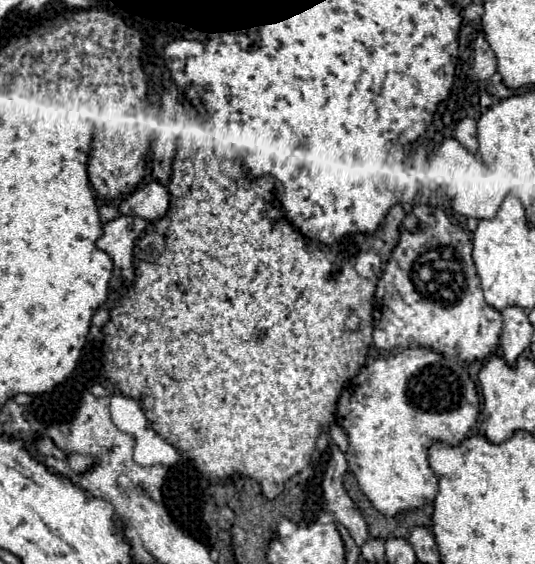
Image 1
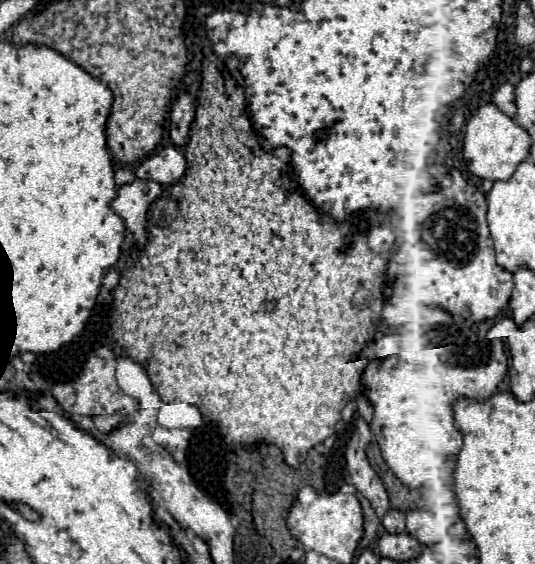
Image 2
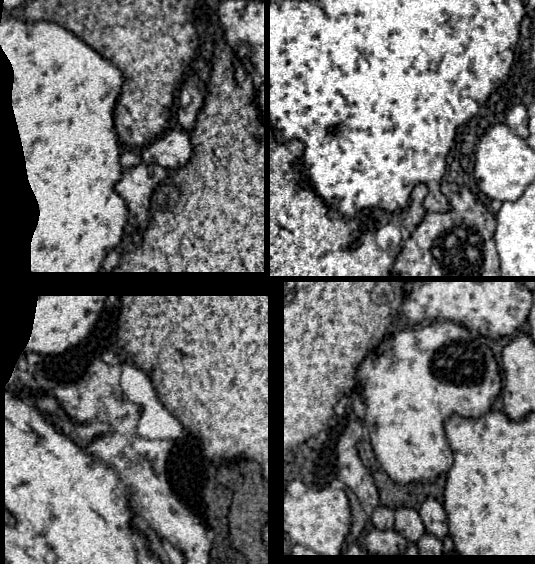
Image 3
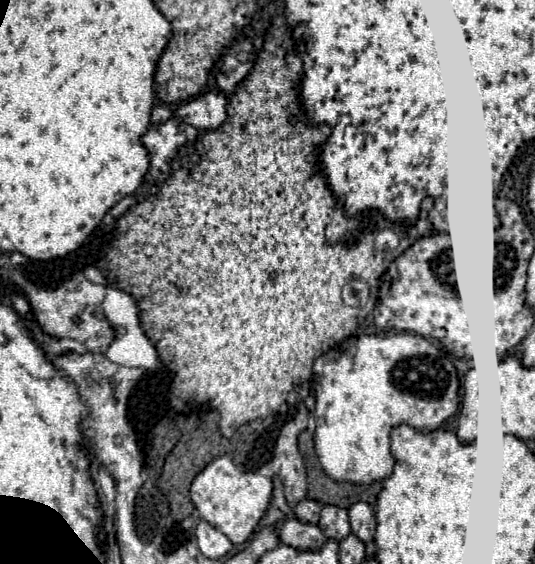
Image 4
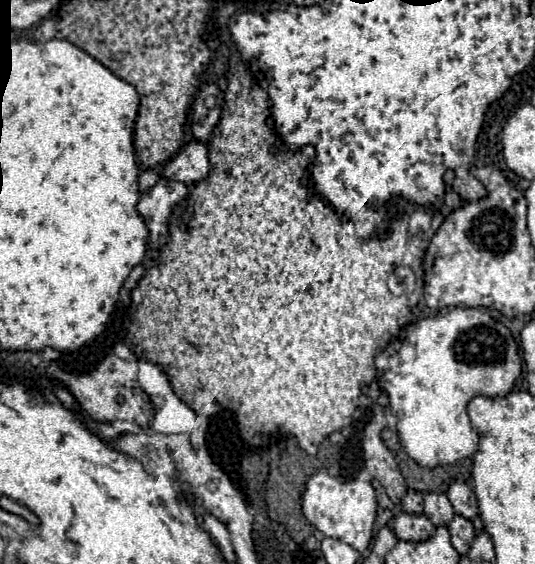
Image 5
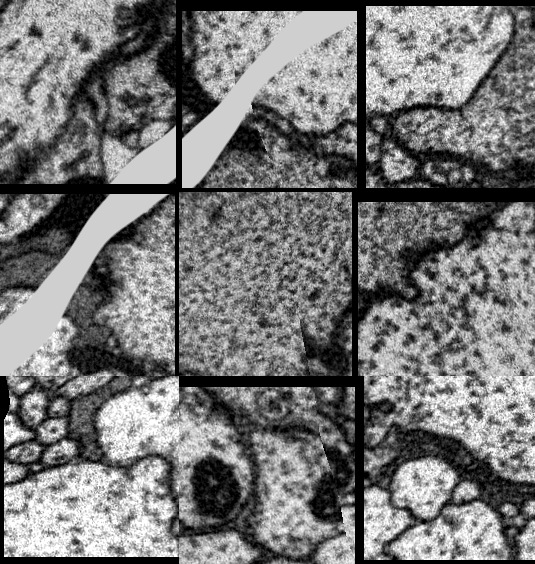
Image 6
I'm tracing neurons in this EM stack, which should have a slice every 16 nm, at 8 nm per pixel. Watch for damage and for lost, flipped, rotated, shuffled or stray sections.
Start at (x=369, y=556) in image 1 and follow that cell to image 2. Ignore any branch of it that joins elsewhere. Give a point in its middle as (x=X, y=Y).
(x=394, y=521)

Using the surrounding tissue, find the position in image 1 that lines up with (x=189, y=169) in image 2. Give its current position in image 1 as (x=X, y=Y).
(x=174, y=203)

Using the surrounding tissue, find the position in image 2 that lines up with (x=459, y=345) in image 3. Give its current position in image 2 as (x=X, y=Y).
(x=442, y=329)

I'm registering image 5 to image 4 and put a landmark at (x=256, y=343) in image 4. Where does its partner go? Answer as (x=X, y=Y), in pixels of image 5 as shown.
(x=307, y=360)

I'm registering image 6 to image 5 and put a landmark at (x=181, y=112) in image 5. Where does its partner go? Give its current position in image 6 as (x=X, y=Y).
(x=444, y=148)

